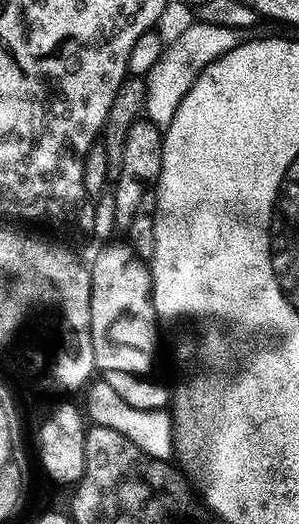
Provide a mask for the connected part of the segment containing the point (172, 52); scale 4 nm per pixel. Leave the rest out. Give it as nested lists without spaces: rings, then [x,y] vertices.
[[[267,19],[243,28],[194,22],[178,39],[164,46],[158,63],[153,65],[153,69],[145,76],[146,101],[144,112],[146,118],[156,123],[159,128],[166,129],[172,123],[173,115],[176,113],[177,106],[180,105],[185,93],[189,91],[193,81],[204,68],[225,52],[231,52],[239,44],[245,44],[251,40],[272,39],[270,33],[267,33],[267,27],[269,27]]]

